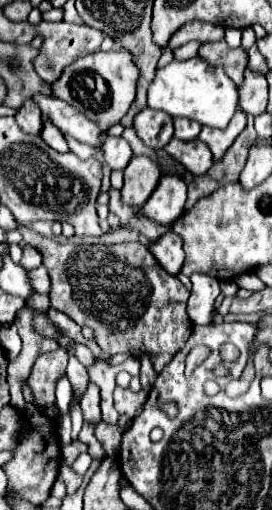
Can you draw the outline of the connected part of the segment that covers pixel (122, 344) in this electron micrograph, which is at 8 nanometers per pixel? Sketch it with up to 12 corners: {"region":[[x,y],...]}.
{"region":[[19,226],[51,308],[155,372],[191,336],[189,290],[139,242]]}

